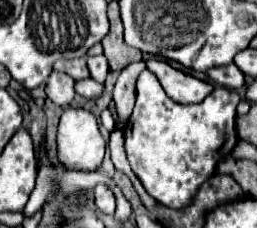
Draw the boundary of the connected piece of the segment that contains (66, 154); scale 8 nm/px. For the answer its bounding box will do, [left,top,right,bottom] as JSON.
[56,108,106,172]

